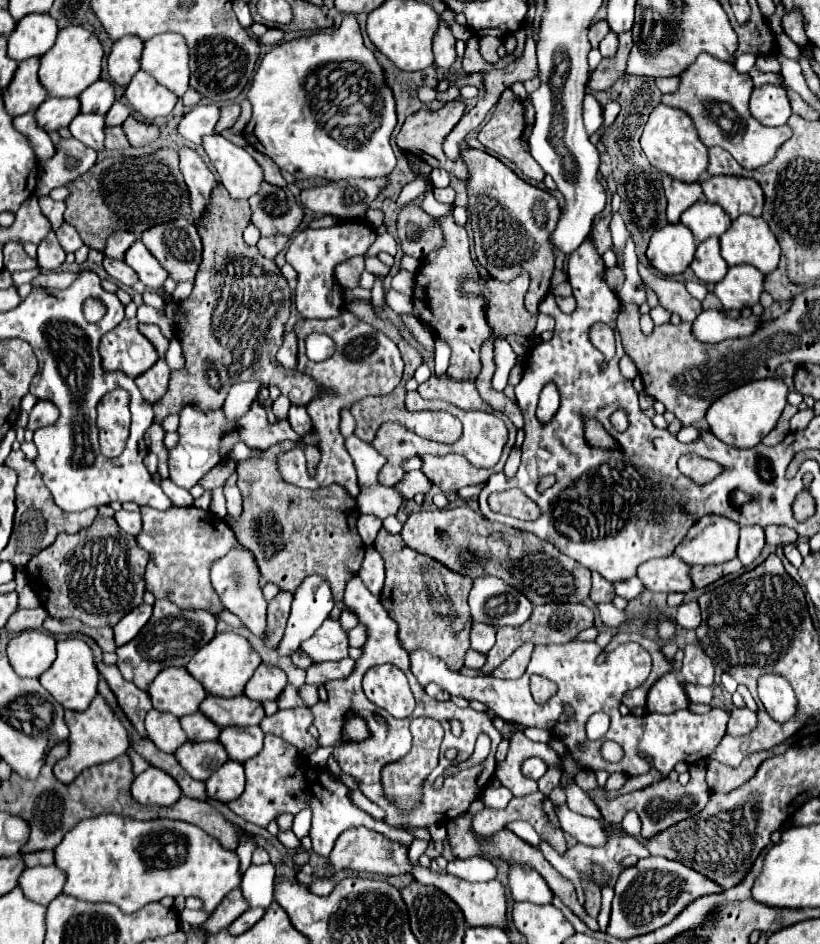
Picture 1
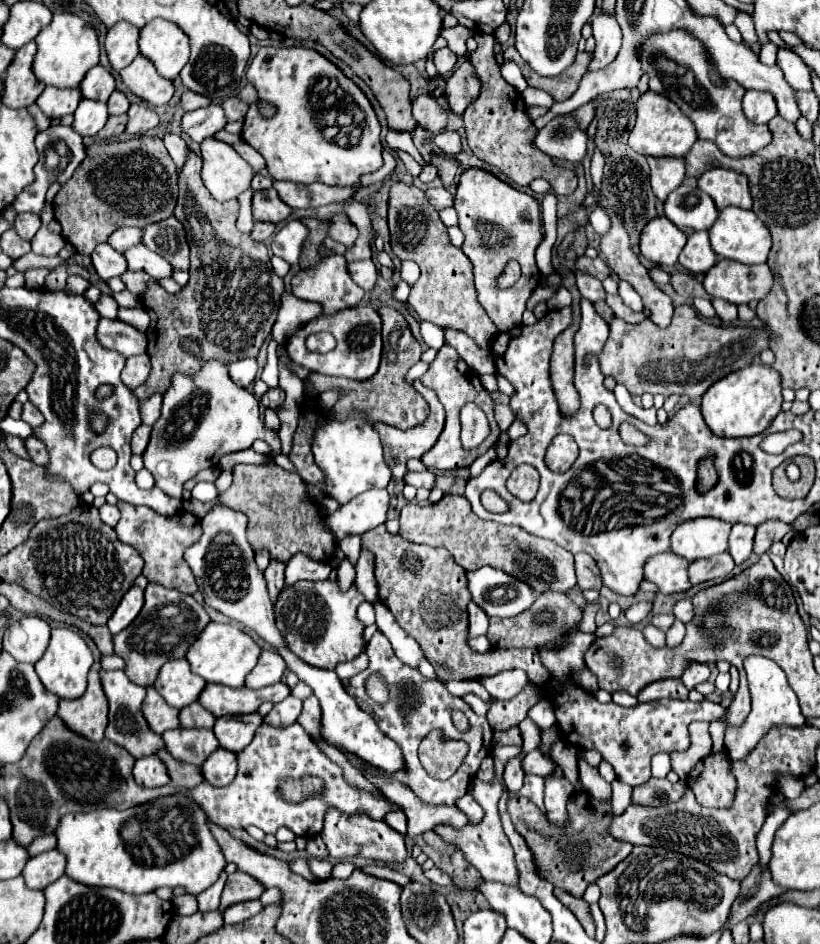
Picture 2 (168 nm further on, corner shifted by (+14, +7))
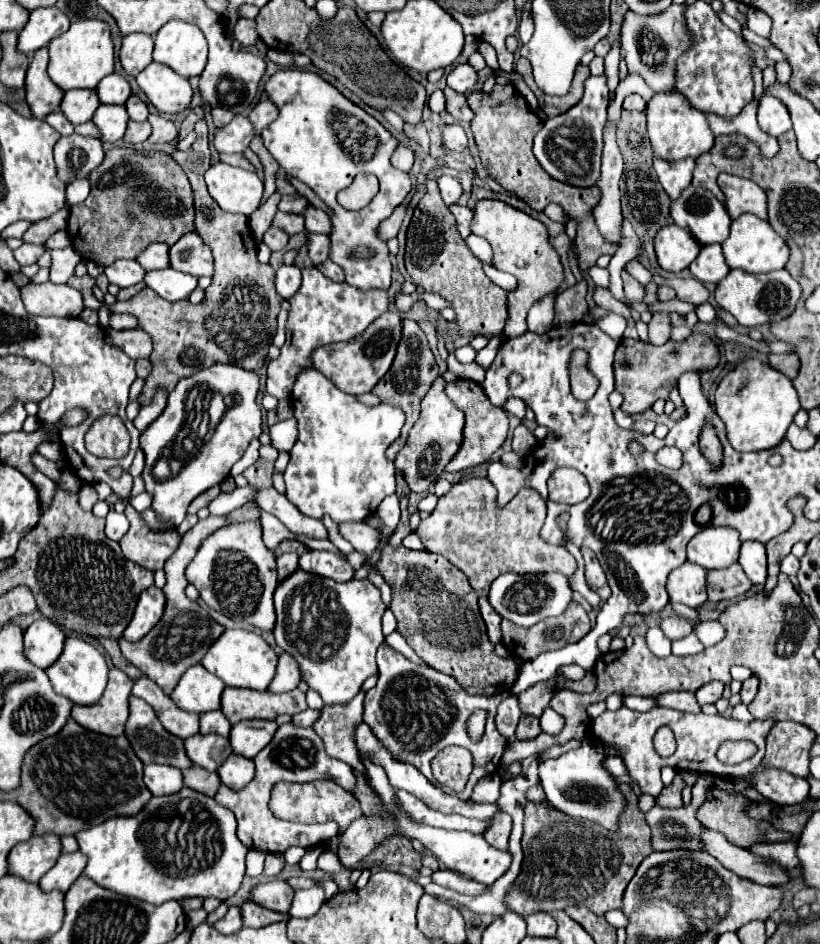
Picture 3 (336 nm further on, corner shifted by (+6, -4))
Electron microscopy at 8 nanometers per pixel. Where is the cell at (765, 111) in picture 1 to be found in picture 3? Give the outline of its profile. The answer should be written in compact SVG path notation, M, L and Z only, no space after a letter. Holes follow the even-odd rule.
M762 96L758 104L758 124L770 136L780 136L792 128L786 106L774 96Z

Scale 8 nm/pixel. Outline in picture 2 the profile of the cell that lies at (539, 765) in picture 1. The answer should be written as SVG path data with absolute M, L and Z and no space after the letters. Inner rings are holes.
M534 749L522 759L522 767L526 773L534 773L538 777L548 777L554 773L556 763L548 755L544 755L540 749Z

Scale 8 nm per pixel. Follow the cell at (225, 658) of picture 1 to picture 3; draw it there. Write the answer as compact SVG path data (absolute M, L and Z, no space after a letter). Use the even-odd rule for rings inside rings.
M224 630L224 634L210 646L206 656L202 658L202 666L216 674L226 686L232 688L248 688L248 690L266 690L270 680L274 678L276 672L276 662L278 656L274 650L264 642L264 638L256 632L248 630Z

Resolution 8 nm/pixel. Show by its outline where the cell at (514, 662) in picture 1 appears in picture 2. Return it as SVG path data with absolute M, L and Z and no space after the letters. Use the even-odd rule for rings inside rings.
M384 525L370 529L362 535L362 545L376 555L376 581L378 581L378 595L380 601L392 611L398 625L424 649L426 659L434 665L438 677L446 677L446 681L464 681L464 679L482 679L508 671L508 669L524 669L528 679L542 687L548 683L548 671L544 669L540 655L536 649L490 649L488 653L476 653L468 645L468 611L466 605L470 601L466 571L454 561L454 557L446 549L434 549L428 545L418 545L412 541L402 539L400 535L392 535L386 531Z

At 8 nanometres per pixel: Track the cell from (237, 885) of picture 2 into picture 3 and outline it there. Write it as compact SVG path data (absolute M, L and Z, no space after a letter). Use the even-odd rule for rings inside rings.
M270 880L266 884L254 886L250 892L252 902L274 912L286 912L290 908L292 896L294 896L294 890L286 880Z

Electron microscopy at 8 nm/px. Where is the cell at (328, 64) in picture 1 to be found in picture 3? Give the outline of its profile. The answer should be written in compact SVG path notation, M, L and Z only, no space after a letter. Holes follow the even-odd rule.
M294 68L278 70L266 80L264 90L278 108L278 118L262 130L266 150L280 168L286 170L286 174L310 186L334 212L330 260L344 268L346 282L350 286L362 290L388 290L392 282L392 264L386 244L376 238L376 228L412 188L410 176L390 164L390 156L396 150L398 140L374 116L340 94L316 72ZM360 172L374 174L380 180L380 192L362 210L344 210L336 202L336 194L350 186L354 176ZM360 246L374 254L370 258L358 258L354 250Z

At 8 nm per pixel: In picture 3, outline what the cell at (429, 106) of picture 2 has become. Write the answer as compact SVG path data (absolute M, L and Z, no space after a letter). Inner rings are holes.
M444 124L444 128L442 128L442 142L444 142L446 150L454 150L454 152L462 152L468 146L466 132L458 124Z

